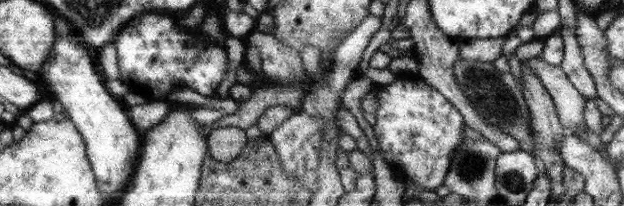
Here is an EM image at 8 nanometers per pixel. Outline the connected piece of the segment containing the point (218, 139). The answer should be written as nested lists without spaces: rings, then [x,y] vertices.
[[[235,127],[216,128],[207,136],[209,152],[220,163],[230,163],[239,158],[248,142],[245,130]]]

